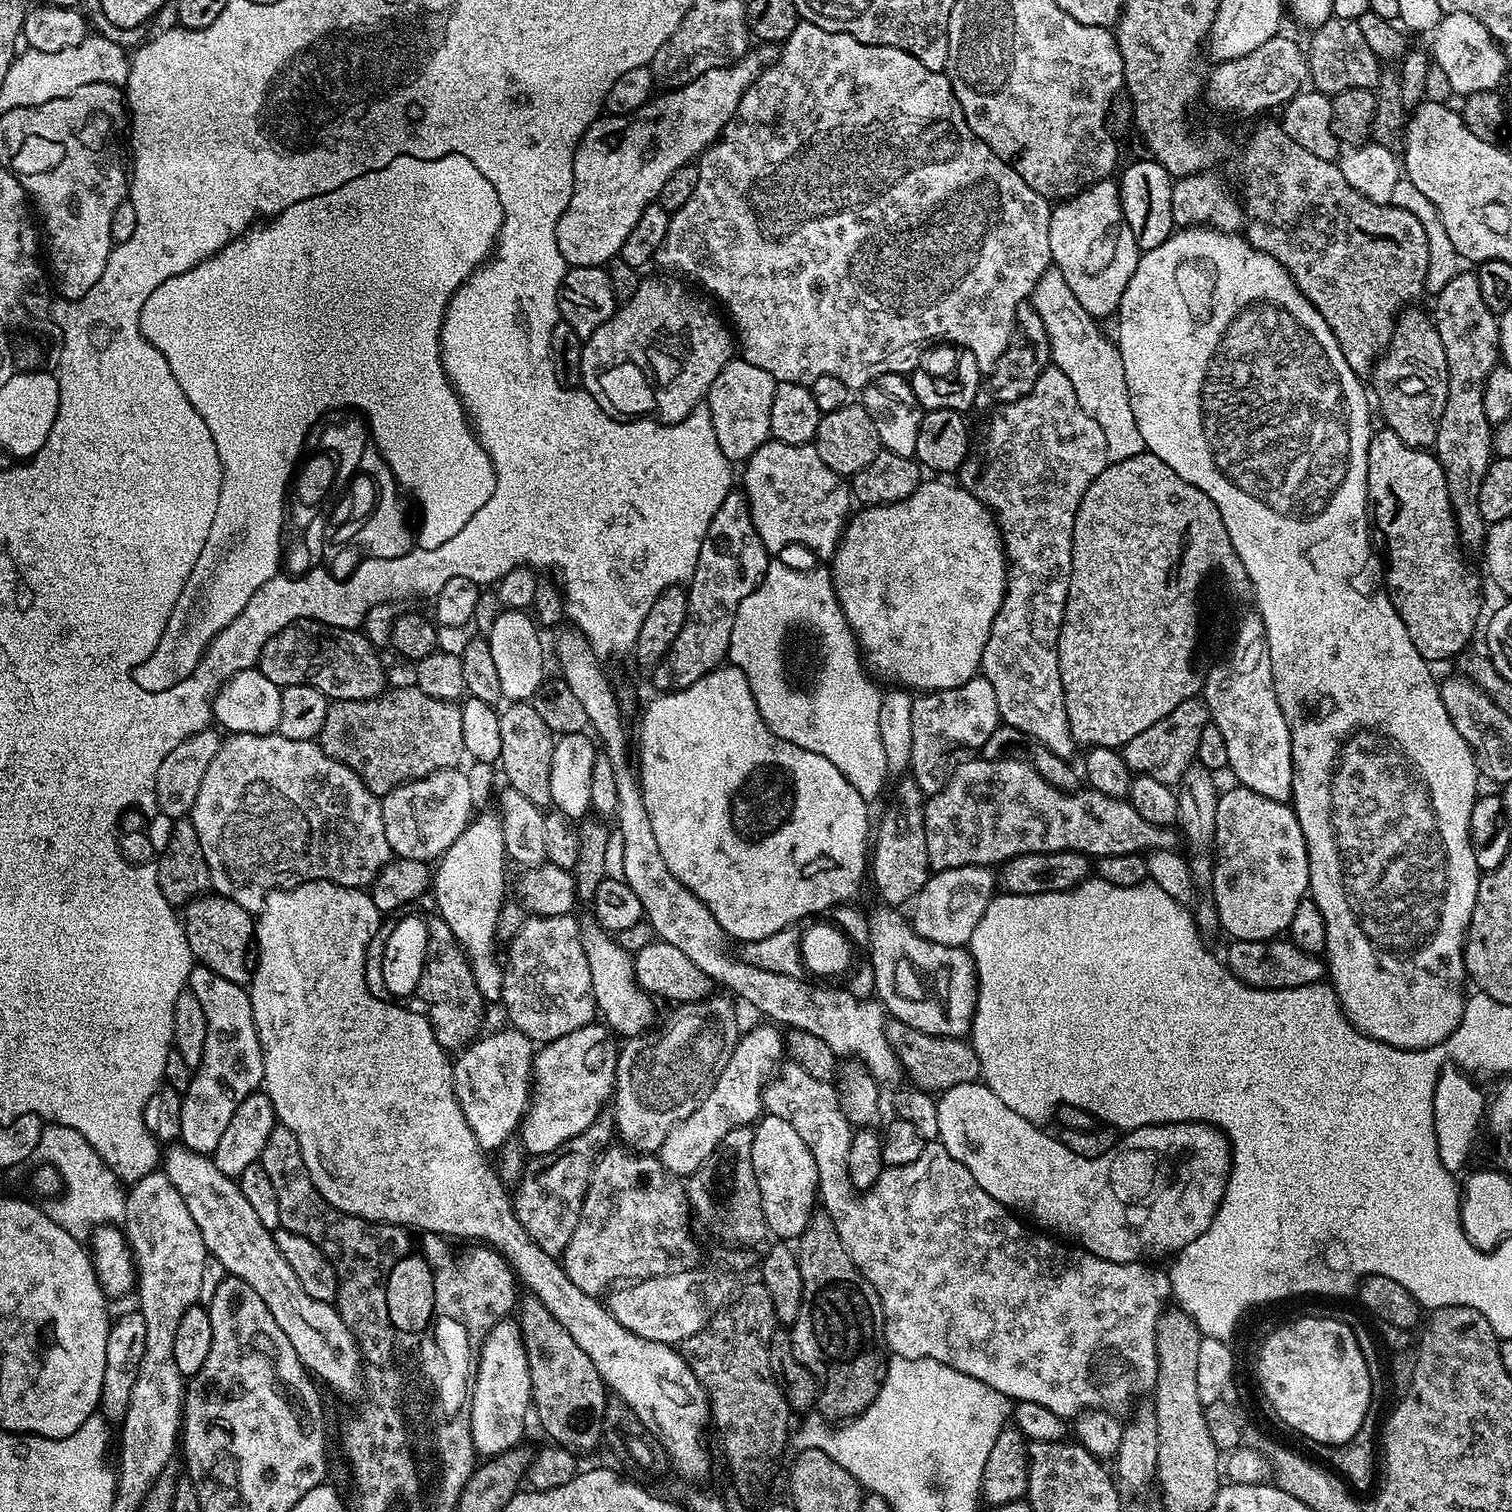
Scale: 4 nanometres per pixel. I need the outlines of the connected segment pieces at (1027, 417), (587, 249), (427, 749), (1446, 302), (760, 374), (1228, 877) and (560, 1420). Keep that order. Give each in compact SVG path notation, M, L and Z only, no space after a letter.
M1049 366L1036 376L1034 386L1022 398L1018 398L1009 404L1001 404L995 409L992 421L988 424L988 433L984 436L984 465L980 468L980 477L976 480L976 485L971 485L971 492L980 499L982 503L992 512L996 518L996 525L1000 528L1000 539L1004 542L1004 555L1008 558L1008 585L1004 591L1004 601L990 626L990 638L984 647L982 662L980 667L982 675L994 686L994 698L998 698L998 710L1000 719L1003 723L1014 726L1030 738L1038 738L1038 742L1043 742L1045 746L1050 746L1054 754L1058 754L1063 760L1072 760L1072 751L1078 748L1076 740L1070 734L1070 726L1066 718L1066 702L1064 701L1064 683L1060 677L1060 667L1058 666L1058 638L1060 637L1060 627L1062 618L1066 610L1066 598L1070 590L1070 574L1072 573L1072 539L1074 538L1074 518L1078 506L1082 502L1082 494L1102 474L1102 470L1108 467L1110 461L1106 454L1106 437L1102 434L1102 429L1098 422L1085 418L1078 406L1078 394L1074 394L1074 385L1062 370L1054 366Z
M761 47L761 52L749 51L742 59L725 68L707 70L685 88L665 91L643 104L630 116L605 115L595 120L586 130L576 146L574 154L574 190L566 210L556 223L558 250L562 250L565 265L573 268L598 268L617 259L622 244L634 229L642 212L660 199L662 186L670 182L670 174L681 171L685 166L704 155L720 139L725 126L736 116L742 94L756 81L765 67L776 59L775 47Z
M415 686L391 688L372 700L331 701L318 737L327 756L358 774L381 798L411 780L457 767L466 756L459 703L428 697Z
M1472 270L1457 271L1434 296L1434 302L1434 323L1442 338L1442 350L1446 350L1448 367L1446 410L1442 410L1436 431L1434 455L1442 466L1442 474L1446 474L1446 490L1450 494L1456 533L1460 535L1461 545L1465 549L1480 550L1484 547L1486 521L1478 510L1478 490L1494 459L1494 426L1486 418L1482 394L1486 390L1486 378L1490 378L1490 370L1494 370L1494 366L1502 360L1500 321L1497 313L1492 312L1486 302L1482 302L1482 290Z
M733 358L721 370L710 386L706 403L714 422L714 438L733 462L746 462L772 436L770 430L770 402L774 402L774 390L778 381L766 370L758 370L743 358Z
M1243 786L1235 787L1230 789L1229 792L1221 791L1216 798L1216 843L1214 845L1210 899L1216 906L1221 929L1225 933L1228 931L1232 940L1271 940L1287 933L1290 922L1294 918L1294 910L1298 910L1298 902L1302 902L1309 895L1306 838L1302 834L1302 826L1298 826L1298 818L1295 812L1292 811L1288 804L1274 802L1274 798L1266 798L1262 794Z
M528 1294L525 1297L518 1304L518 1323L530 1366L535 1419L536 1416L540 1419L553 1445L568 1448L577 1454L601 1447L604 1438L602 1418L606 1414L609 1389L598 1370L594 1370L594 1362L590 1362L582 1346L578 1346L578 1342L566 1334L566 1326L562 1326L562 1322L558 1322L536 1296Z

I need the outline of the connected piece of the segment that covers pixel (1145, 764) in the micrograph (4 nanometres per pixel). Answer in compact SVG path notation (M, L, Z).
M1193 698L1182 702L1182 706L1166 714L1162 722L1154 722L1150 730L1142 730L1138 738L1130 738L1130 742L1126 742L1122 749L1124 760L1133 773L1149 776L1169 786L1179 785L1186 770L1195 761L1198 738L1202 738L1202 730L1209 722L1208 708L1203 699Z

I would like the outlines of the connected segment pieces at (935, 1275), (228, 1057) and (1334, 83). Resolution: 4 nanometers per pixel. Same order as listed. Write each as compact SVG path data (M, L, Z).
M788 1062L777 1071L776 1075L764 1085L764 1112L770 1116L777 1116L778 1118L786 1118L786 1122L790 1122L790 1126L794 1126L794 1130L798 1130L798 1138L802 1138L802 1142L806 1142L806 1146L810 1150L810 1154L814 1154L814 1166L818 1166L818 1200L822 1205L822 1211L829 1216L834 1222L834 1230L838 1230L838 1238L842 1238L842 1246L846 1246L846 1254L850 1254L850 1258L854 1262L854 1266L866 1278L866 1282L870 1282L870 1286L874 1286L874 1290L880 1299L880 1305L884 1311L884 1342L887 1351L892 1356L901 1356L902 1358L926 1358L934 1362L942 1362L946 1366L950 1366L954 1370L958 1370L962 1374L966 1374L970 1378L978 1378L978 1382L982 1382L986 1386L990 1386L995 1392L1000 1392L1003 1396L1008 1397L1009 1401L1019 1402L1025 1400L1026 1402L1038 1402L1038 1406L1046 1406L1046 1410L1050 1410L1054 1414L1065 1418L1075 1418L1085 1410L1099 1410L1102 1412L1111 1412L1113 1414L1124 1414L1129 1411L1137 1403L1138 1398L1153 1391L1156 1386L1156 1375L1158 1374L1158 1358L1156 1357L1156 1327L1158 1326L1158 1318L1161 1312L1164 1311L1166 1305L1170 1300L1170 1276L1167 1271L1159 1272L1159 1267L1149 1266L1144 1262L1137 1262L1134 1264L1119 1264L1118 1262L1110 1262L1098 1258L1094 1254L1084 1251L1079 1246L1068 1246L1064 1249L1063 1243L1052 1245L1047 1235L1036 1234L1040 1236L1028 1236L1028 1232L1023 1228L1025 1225L1009 1209L1005 1208L1003 1204L999 1204L994 1198L990 1198L990 1194L986 1194L986 1190L982 1190L982 1186L978 1186L978 1182L974 1182L974 1177L970 1174L970 1170L966 1170L966 1166L962 1166L962 1162L958 1162L954 1158L950 1158L950 1154L946 1150L946 1146L942 1146L938 1142L925 1143L922 1154L918 1154L918 1159L915 1162L910 1162L906 1166L898 1166L897 1168L885 1167L884 1172L878 1178L878 1182L874 1182L872 1188L868 1188L863 1194L858 1194L856 1187L850 1182L850 1174L846 1170L846 1150L850 1150L850 1138L852 1137L854 1128L848 1123L848 1119L844 1117L844 1111L840 1108L840 1097L837 1089L833 1087L827 1080L819 1080L813 1078L810 1074L806 1074L806 1070L802 1070L802 1066Z
M196 966L188 976L187 991L192 992L194 998L198 998L202 1014L206 1014L206 1046L202 1046L202 1062L192 1072L189 1088L182 1094L181 1130L178 1140L190 1150L212 1154L242 1100L263 1085L264 1059L256 1033L252 997L245 985L230 982L230 978L222 978L222 974L214 974L214 970L209 968Z
M1333 18L1318 25L1311 35L1308 44L1306 43L1306 55L1310 84L1315 91L1334 97L1342 90L1375 89L1380 81L1382 60L1370 50L1370 45L1366 42L1357 21Z

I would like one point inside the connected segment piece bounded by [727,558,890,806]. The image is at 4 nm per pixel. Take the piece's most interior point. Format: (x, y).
(808, 677)

